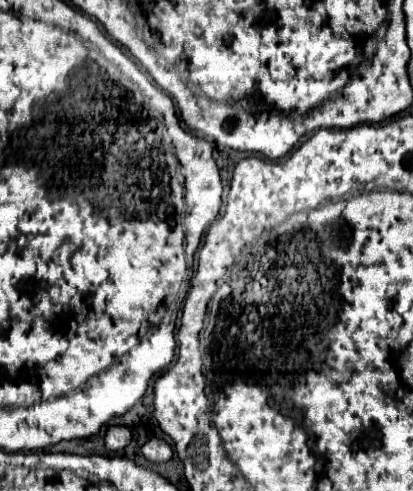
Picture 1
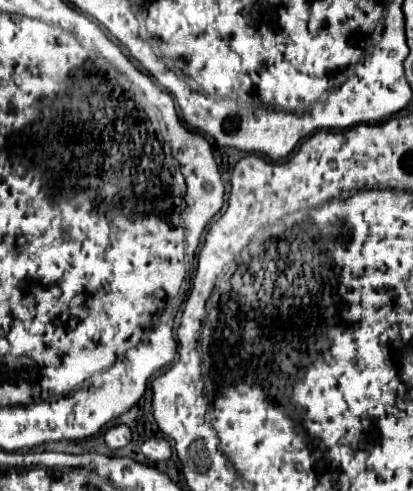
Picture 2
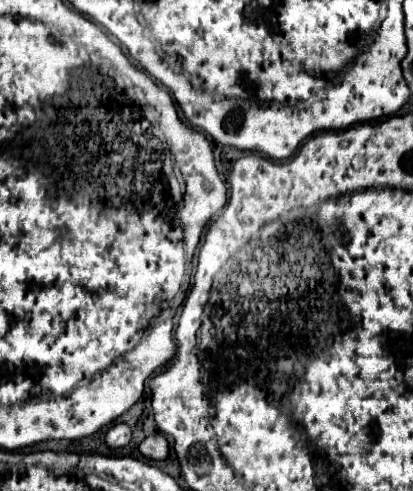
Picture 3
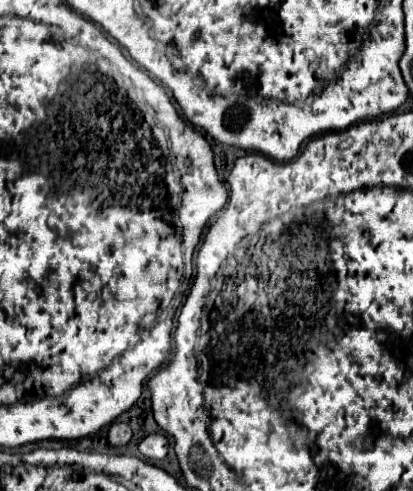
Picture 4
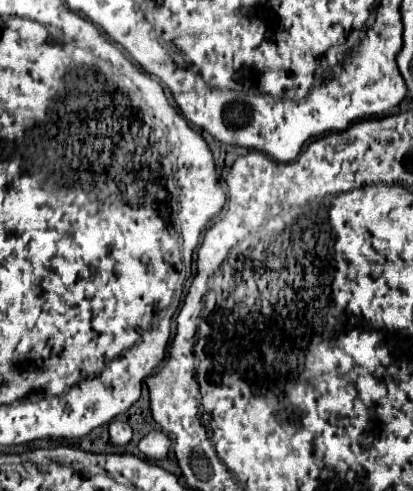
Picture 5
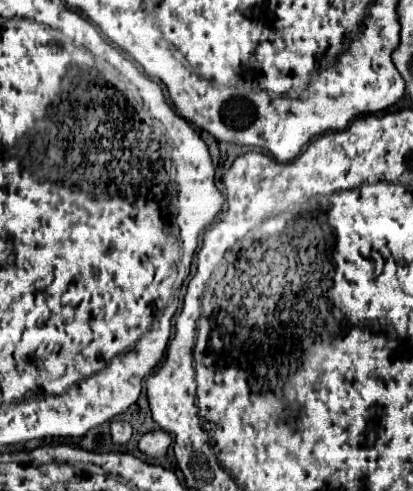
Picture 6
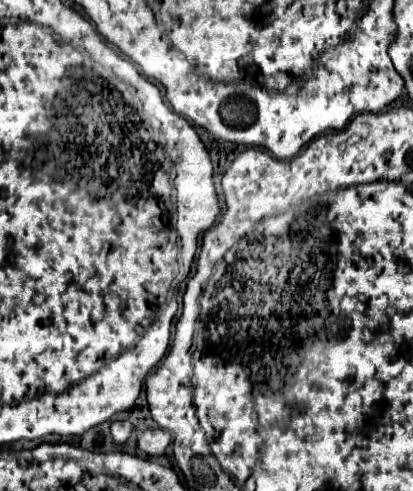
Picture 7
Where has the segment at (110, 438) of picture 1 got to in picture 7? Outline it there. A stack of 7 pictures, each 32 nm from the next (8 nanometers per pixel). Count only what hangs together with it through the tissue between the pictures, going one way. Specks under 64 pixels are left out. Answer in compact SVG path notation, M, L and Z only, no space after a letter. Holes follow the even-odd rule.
M112 422L112 438L114 438L116 444L126 442L128 436L130 436L130 432L132 432L130 422Z

